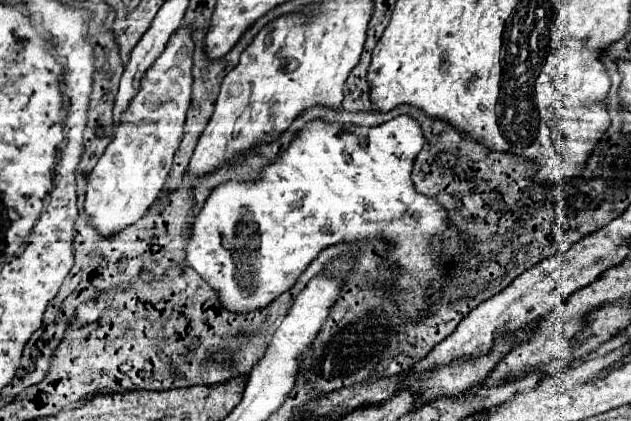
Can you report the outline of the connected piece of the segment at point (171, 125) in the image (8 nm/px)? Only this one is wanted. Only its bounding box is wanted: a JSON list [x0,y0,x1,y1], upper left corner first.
[85,25,195,237]

